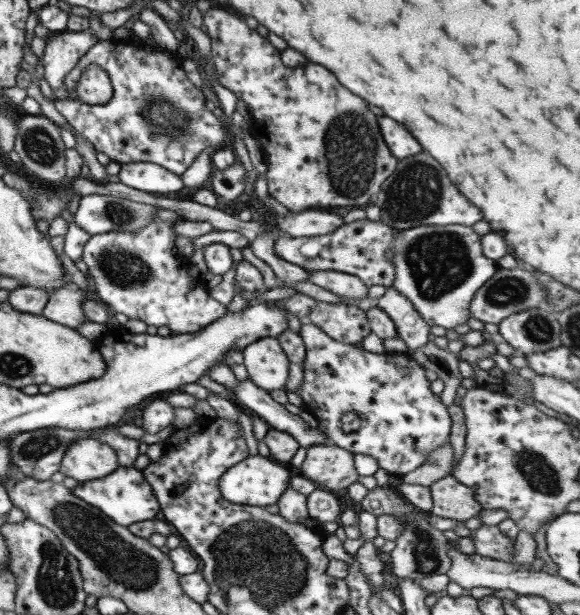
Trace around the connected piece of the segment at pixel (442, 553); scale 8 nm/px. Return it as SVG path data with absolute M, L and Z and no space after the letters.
M386 484L384 486L376 486L369 490L368 494L360 502L364 511L370 511L377 518L380 515L392 515L394 519L398 519L400 523L404 523L404 530L398 538L396 538L396 546L390 552L390 561L392 561L392 573L400 578L426 579L432 575L448 574L451 561L448 556L450 549L450 540L444 536L444 532L436 526L432 526L428 522L428 518L424 518L427 512L422 511L409 502L398 492L397 485Z

